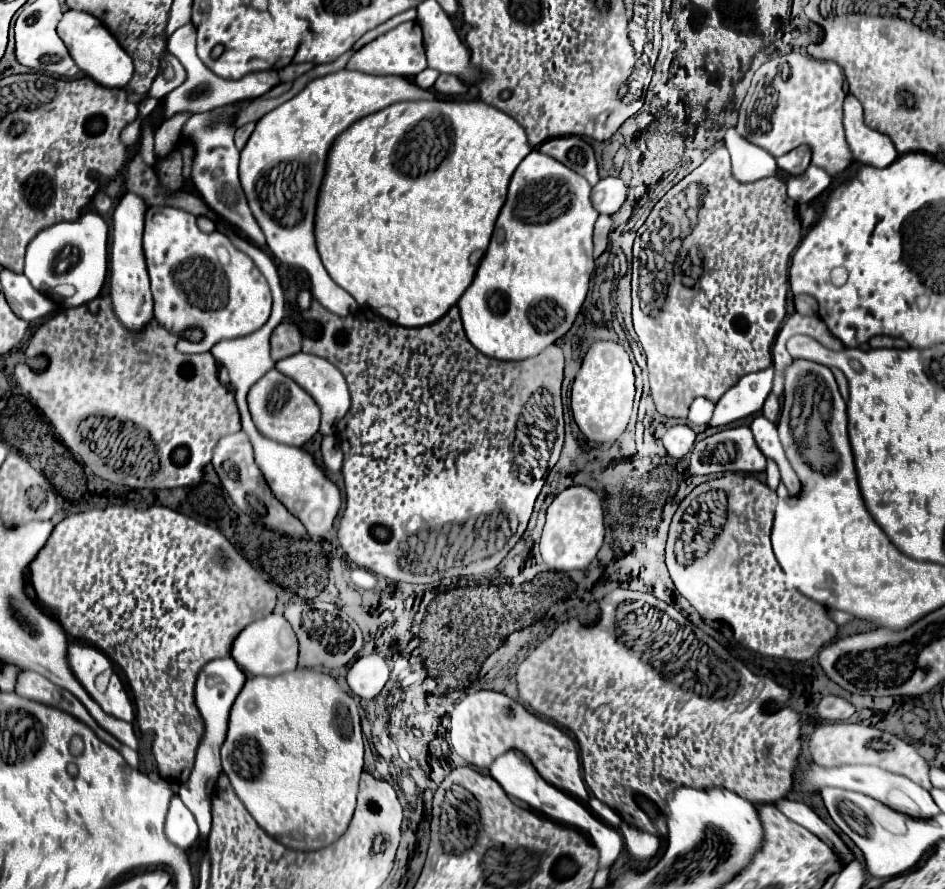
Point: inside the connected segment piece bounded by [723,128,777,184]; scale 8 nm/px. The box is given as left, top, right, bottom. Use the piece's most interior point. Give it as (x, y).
(749, 163)

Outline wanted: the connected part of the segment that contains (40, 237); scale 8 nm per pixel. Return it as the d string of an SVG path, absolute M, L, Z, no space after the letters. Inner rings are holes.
M87 212L73 222L61 222L41 230L27 246L25 256L25 276L35 290L47 294L59 284L75 286L75 294L61 302L59 308L77 308L97 298L107 276L107 242L109 226L97 212Z

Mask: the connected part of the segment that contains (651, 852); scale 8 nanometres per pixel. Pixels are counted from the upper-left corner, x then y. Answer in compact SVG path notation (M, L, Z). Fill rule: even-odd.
M623 822L621 824L621 834L623 834L623 840L625 840L625 850L637 862L651 860L659 850L659 838L649 834L649 832L643 832L635 826L629 826L629 824Z

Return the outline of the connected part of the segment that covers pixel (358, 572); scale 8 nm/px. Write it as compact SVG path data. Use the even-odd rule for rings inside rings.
M355 568L355 570L351 572L351 580L353 580L359 588L363 588L363 590L375 588L375 584L377 584L375 576L373 576L369 570L365 570L365 568Z

